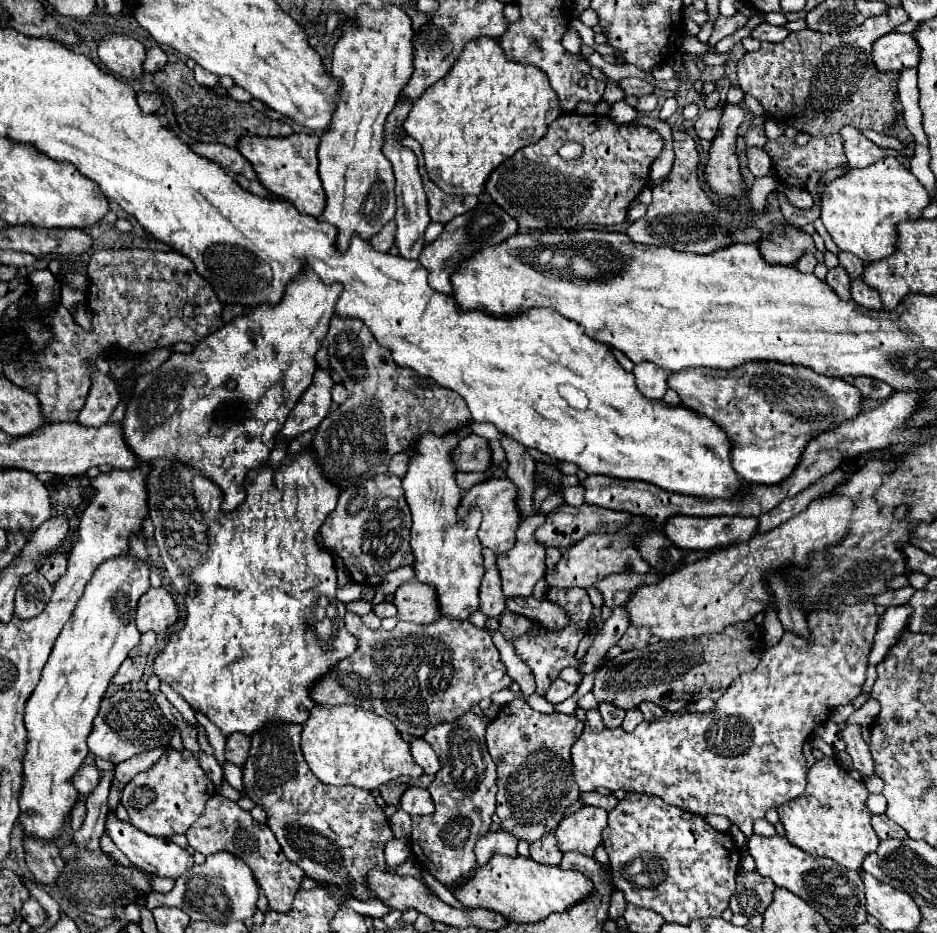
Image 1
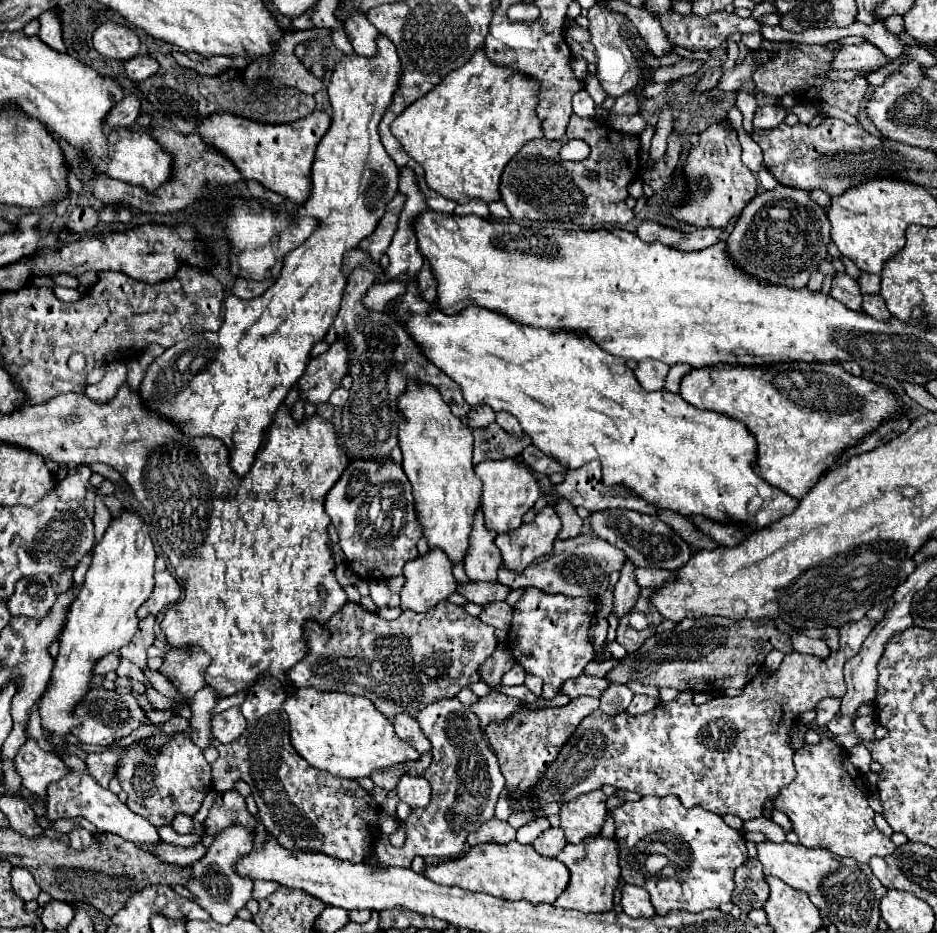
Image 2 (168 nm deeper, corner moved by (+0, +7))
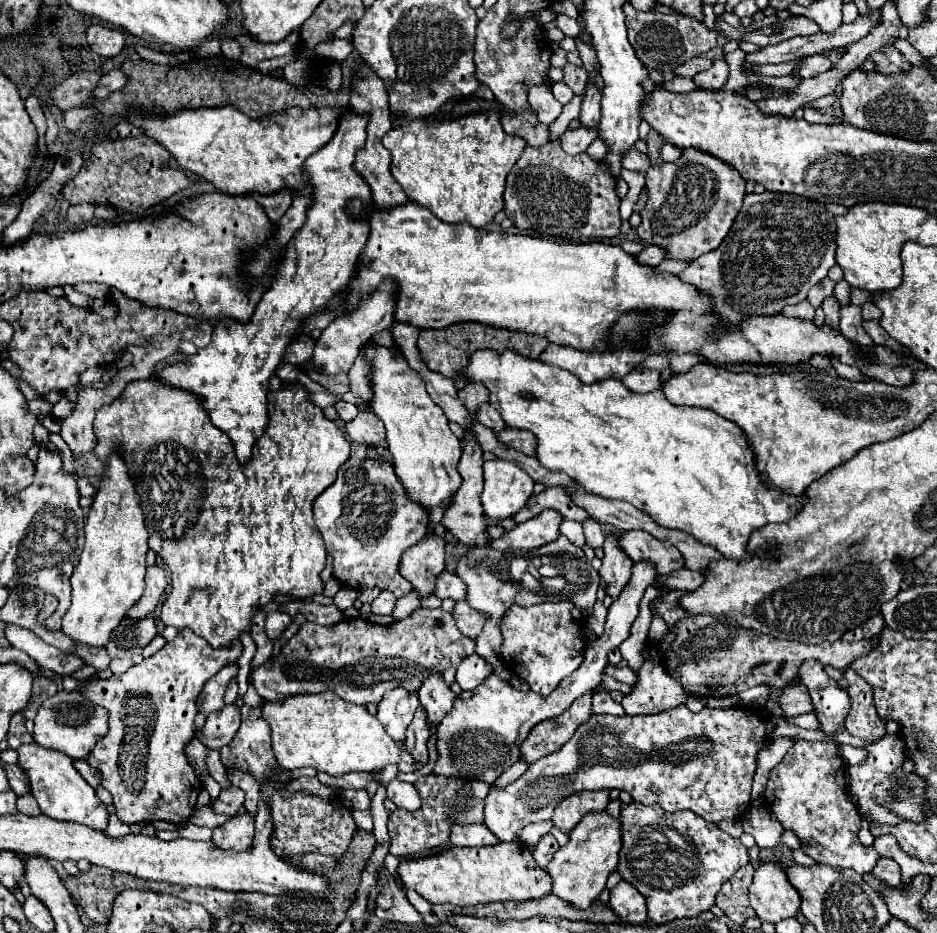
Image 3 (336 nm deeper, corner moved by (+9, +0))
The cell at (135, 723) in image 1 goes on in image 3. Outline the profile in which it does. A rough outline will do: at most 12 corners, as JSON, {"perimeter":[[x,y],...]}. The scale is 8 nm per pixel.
{"perimeter":[[60,691],[40,705],[32,737],[86,759],[108,731],[106,709]]}

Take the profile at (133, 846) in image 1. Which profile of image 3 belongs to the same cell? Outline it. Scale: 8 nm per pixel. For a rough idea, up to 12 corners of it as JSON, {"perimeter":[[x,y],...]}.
{"perimeter":[[26,743],[40,811],[104,831],[106,805],[60,751]]}

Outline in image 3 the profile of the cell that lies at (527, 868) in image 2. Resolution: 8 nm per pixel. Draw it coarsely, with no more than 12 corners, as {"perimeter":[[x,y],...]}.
{"perimeter":[[446,847],[400,861],[428,903],[552,893],[530,847]]}

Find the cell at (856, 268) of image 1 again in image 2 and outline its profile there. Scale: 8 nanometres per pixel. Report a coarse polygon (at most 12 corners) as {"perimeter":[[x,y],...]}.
{"perimeter":[[861,272],[857,278],[863,294],[879,292],[879,276]]}

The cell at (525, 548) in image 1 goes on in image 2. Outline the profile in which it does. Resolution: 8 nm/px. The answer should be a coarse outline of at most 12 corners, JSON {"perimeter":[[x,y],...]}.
{"perimeter":[[545,506],[495,544],[519,574],[553,550],[561,520]]}

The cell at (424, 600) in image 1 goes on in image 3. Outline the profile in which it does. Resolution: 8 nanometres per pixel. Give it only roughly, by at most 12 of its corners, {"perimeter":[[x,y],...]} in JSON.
{"perimeter":[[426,535],[406,549],[400,573],[420,597],[444,571],[446,541]]}

